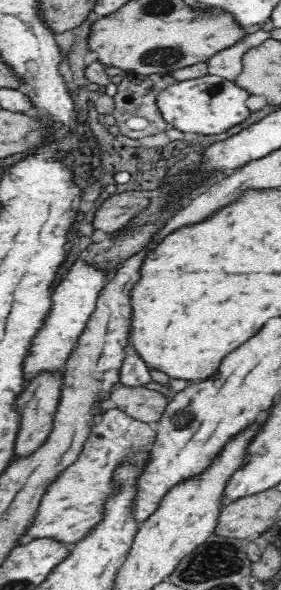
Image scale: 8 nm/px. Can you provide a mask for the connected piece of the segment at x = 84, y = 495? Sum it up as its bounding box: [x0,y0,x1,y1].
[20,408,156,545]

